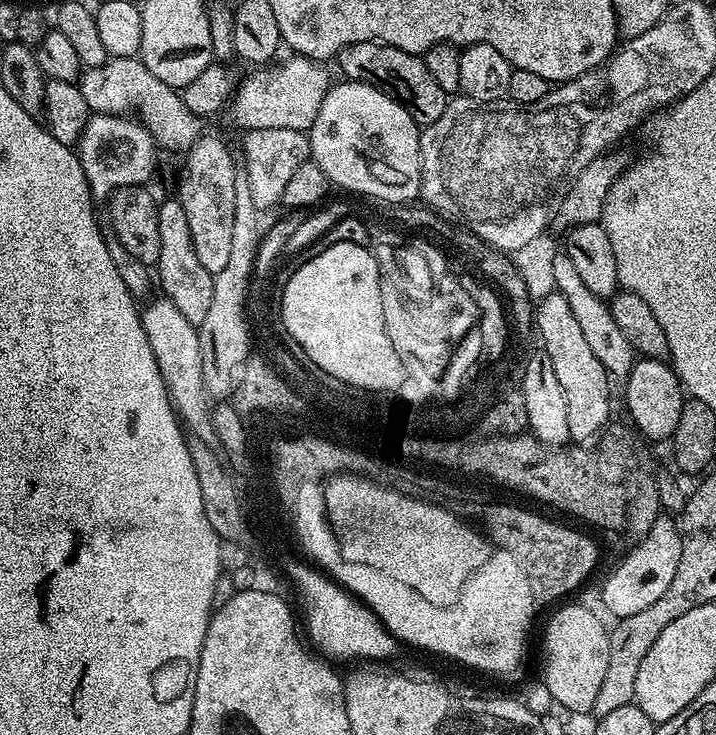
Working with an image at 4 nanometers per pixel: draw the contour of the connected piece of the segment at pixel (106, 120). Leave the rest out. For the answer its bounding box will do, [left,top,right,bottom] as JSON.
[78,115,158,201]

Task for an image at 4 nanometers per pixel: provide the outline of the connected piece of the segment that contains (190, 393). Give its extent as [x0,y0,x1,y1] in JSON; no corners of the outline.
[140,298,218,445]

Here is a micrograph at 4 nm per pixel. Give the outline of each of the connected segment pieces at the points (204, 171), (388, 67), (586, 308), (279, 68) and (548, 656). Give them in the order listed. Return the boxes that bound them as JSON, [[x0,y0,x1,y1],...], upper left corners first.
[[175,134,235,274],[334,40,450,126],[552,252,636,377],[230,55,332,132],[542,604,610,714]]

